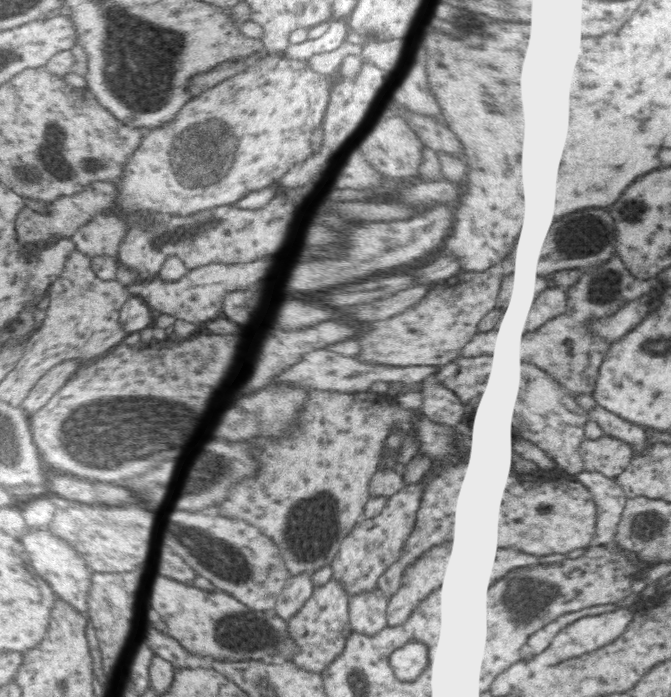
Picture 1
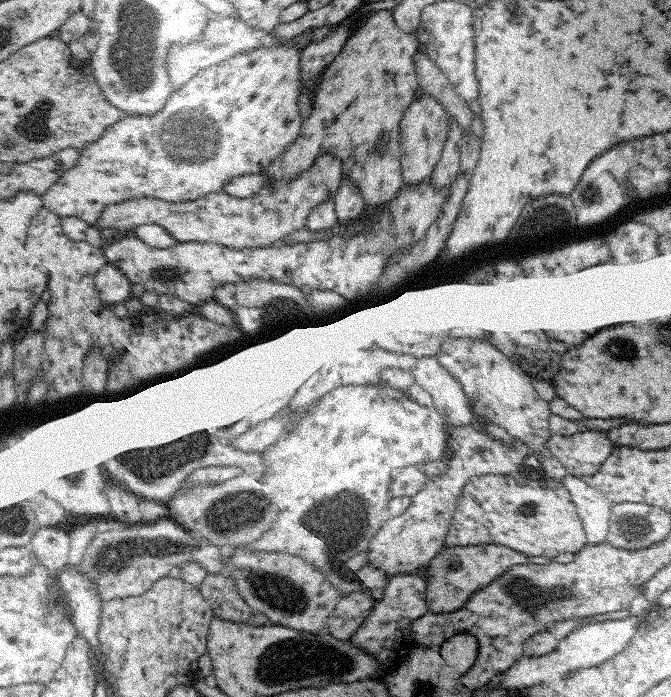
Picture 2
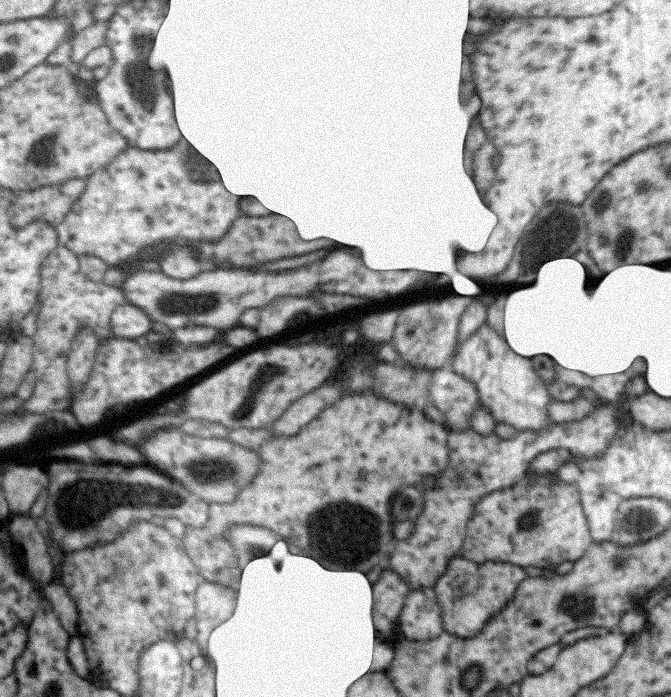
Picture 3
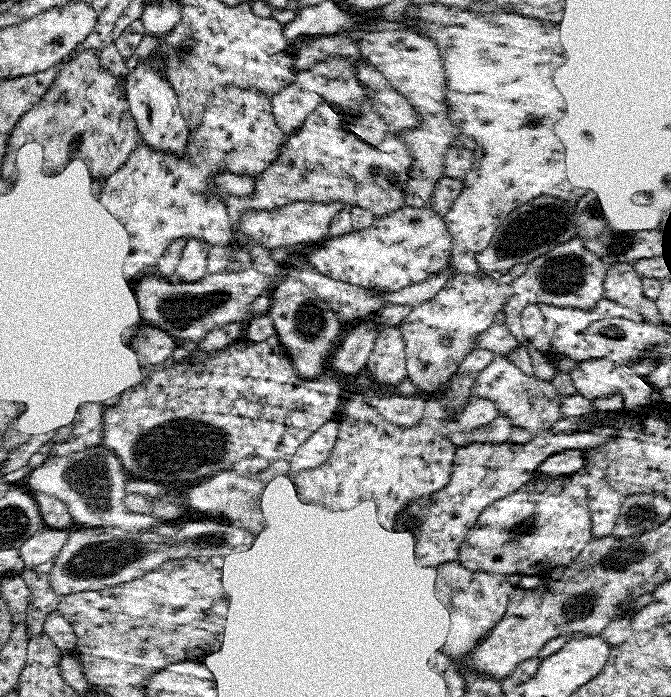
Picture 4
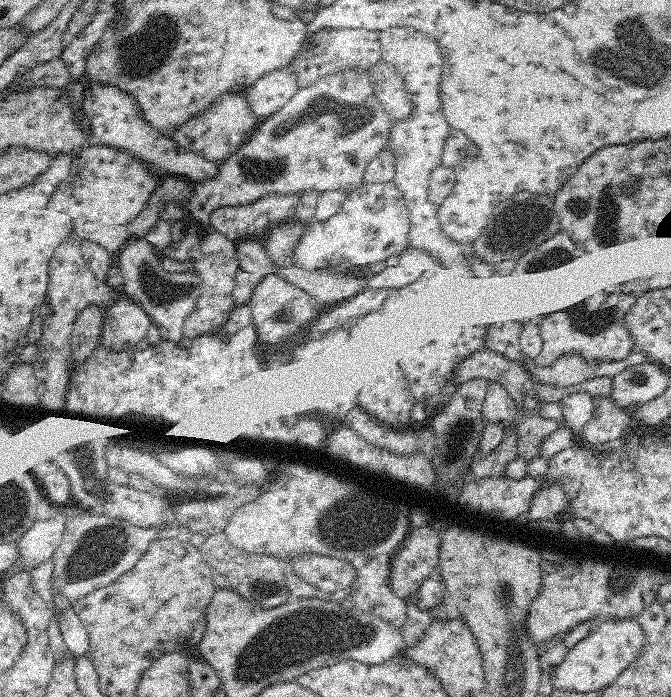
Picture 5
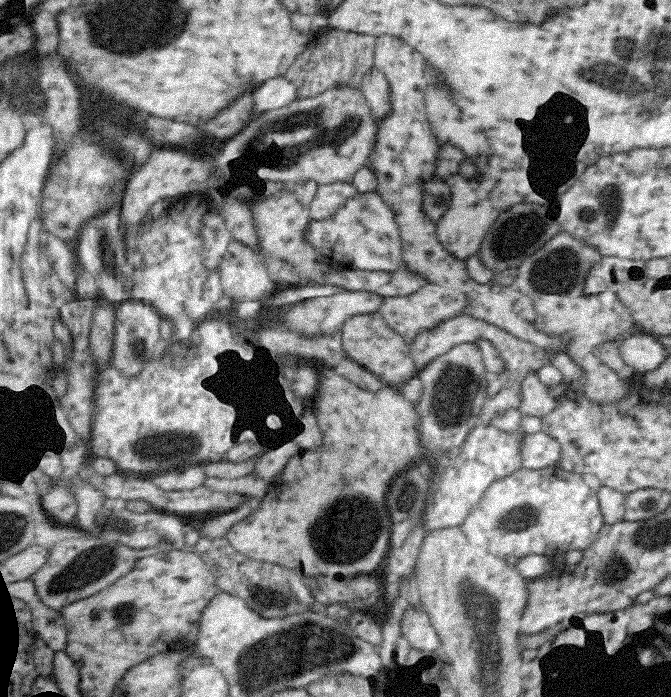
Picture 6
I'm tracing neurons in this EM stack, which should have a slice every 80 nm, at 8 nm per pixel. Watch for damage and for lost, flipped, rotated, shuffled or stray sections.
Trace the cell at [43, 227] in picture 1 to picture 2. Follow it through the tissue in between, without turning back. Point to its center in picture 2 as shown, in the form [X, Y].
[36, 174]

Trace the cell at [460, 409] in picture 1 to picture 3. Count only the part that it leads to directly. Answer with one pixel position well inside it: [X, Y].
[455, 396]

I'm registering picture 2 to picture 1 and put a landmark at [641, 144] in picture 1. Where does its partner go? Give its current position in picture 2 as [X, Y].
[600, 123]

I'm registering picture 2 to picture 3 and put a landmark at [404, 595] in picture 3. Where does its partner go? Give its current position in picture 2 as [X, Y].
[384, 576]

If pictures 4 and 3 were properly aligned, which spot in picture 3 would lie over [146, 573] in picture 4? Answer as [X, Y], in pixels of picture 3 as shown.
[114, 530]

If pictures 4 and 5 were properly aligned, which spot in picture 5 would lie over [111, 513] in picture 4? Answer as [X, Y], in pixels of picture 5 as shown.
[107, 491]

